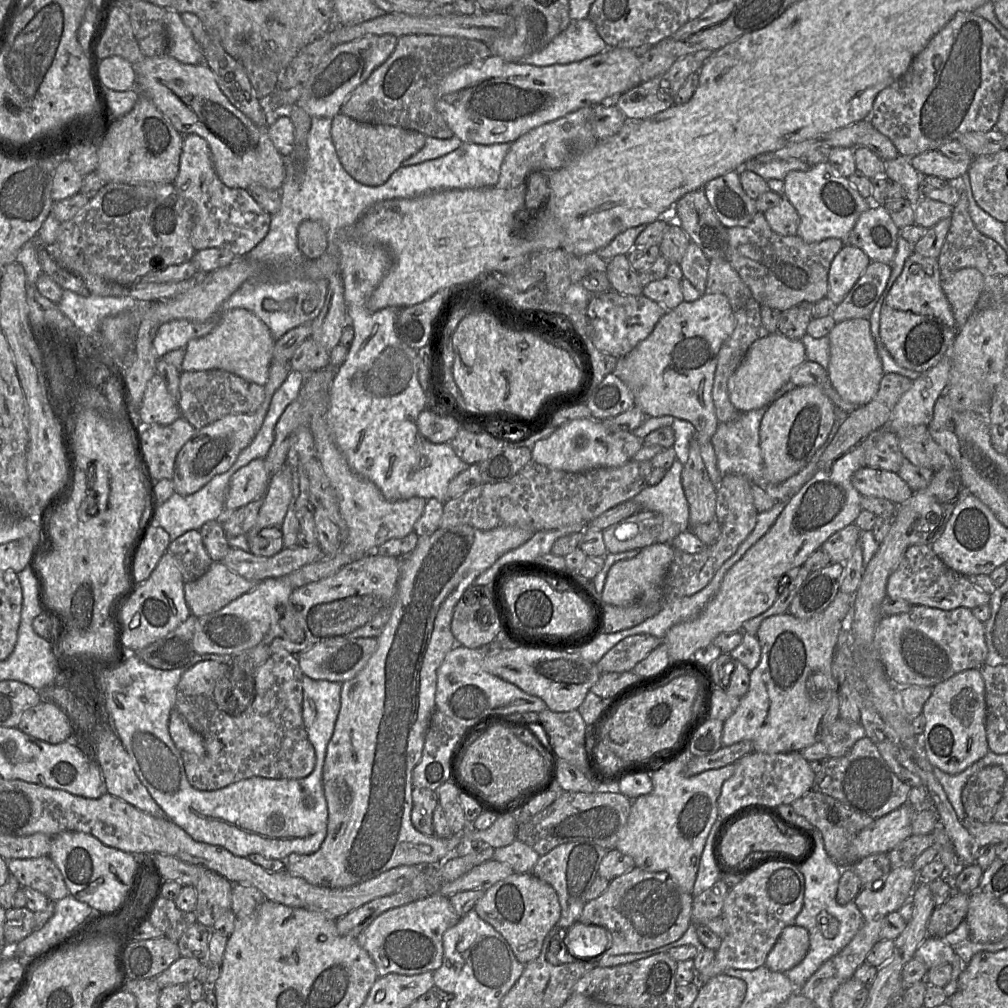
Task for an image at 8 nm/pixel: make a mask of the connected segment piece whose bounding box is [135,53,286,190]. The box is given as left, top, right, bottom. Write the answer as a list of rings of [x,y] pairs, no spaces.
[[[164,53],[155,57],[146,56],[135,67],[136,88],[155,104],[183,136],[197,134],[206,140],[215,172],[227,187],[247,189],[251,185],[260,185],[271,190],[281,188],[286,176],[285,163],[283,156],[277,151],[269,137],[269,127],[256,125],[229,101],[209,66],[204,62],[196,65],[184,64]]]

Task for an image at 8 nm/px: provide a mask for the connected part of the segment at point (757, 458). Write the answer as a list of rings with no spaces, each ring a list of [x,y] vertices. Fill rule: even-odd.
[[[768,406],[741,413],[730,422],[719,422],[711,437],[711,444],[717,458],[717,467],[720,473],[739,474],[751,481],[752,484],[765,487],[763,459],[759,445],[760,424]]]

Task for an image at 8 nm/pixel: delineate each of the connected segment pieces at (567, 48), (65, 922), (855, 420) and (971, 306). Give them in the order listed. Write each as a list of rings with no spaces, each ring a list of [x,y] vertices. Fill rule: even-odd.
[[[589,18],[572,21],[543,50],[521,58],[520,64],[546,67],[580,62],[609,49]]]
[[[70,894],[56,901],[54,914],[45,925],[17,943],[16,952],[19,953],[18,959],[21,964],[38,951],[66,936],[94,911],[88,904],[78,901]]]
[[[897,373],[885,374],[880,382],[879,389],[872,400],[846,415],[839,426],[837,434],[819,458],[817,462],[818,470],[828,468],[834,461],[841,458],[863,439],[883,428],[887,423],[891,411],[895,407],[896,403],[900,397],[909,390],[911,385],[912,380],[905,376]]]
[[[975,268],[960,269],[948,279],[941,280],[958,330],[975,311],[983,285],[983,275]]]

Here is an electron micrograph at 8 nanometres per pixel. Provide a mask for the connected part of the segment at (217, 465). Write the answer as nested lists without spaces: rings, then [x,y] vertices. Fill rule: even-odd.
[[[272,360],[268,381],[264,385],[265,398],[255,412],[228,414],[209,425],[196,429],[194,435],[179,451],[175,461],[171,480],[176,493],[183,496],[191,495],[200,490],[214,476],[226,472],[233,465],[240,452],[253,441],[260,430],[273,395],[283,384],[291,370],[290,362]]]

